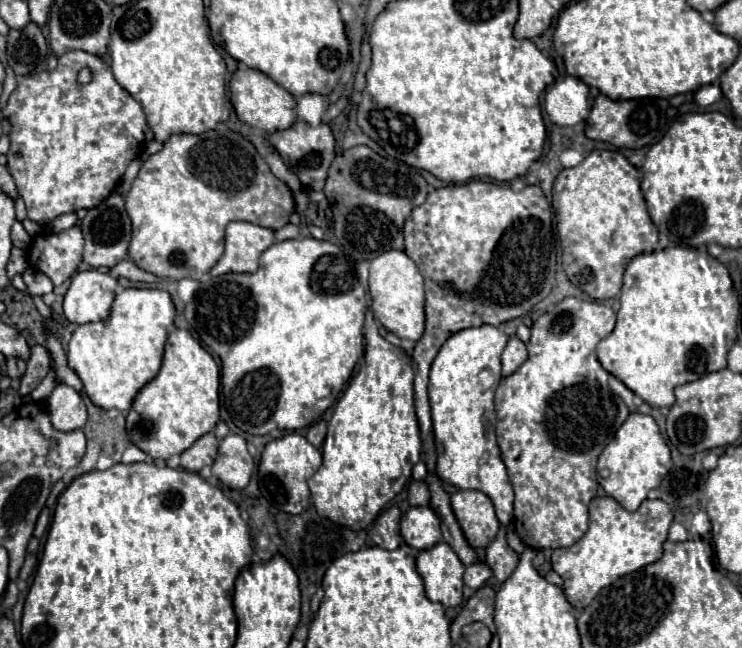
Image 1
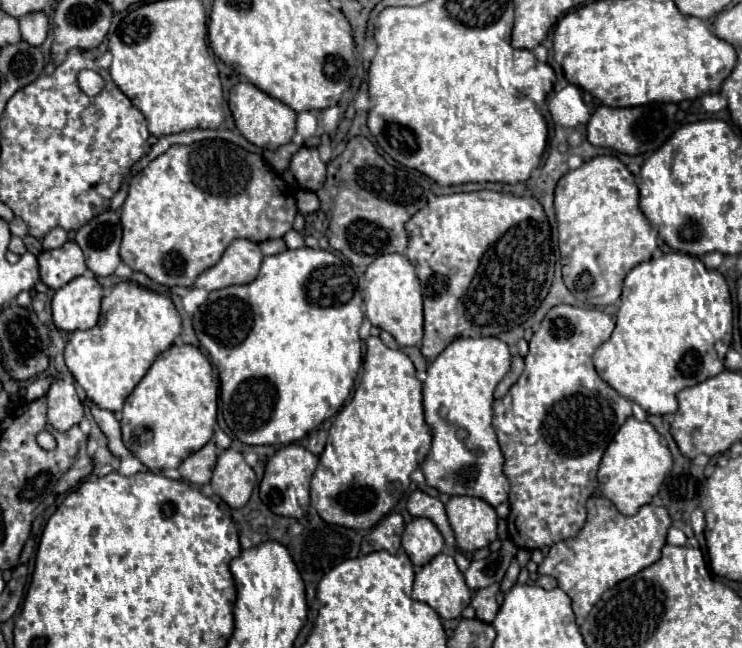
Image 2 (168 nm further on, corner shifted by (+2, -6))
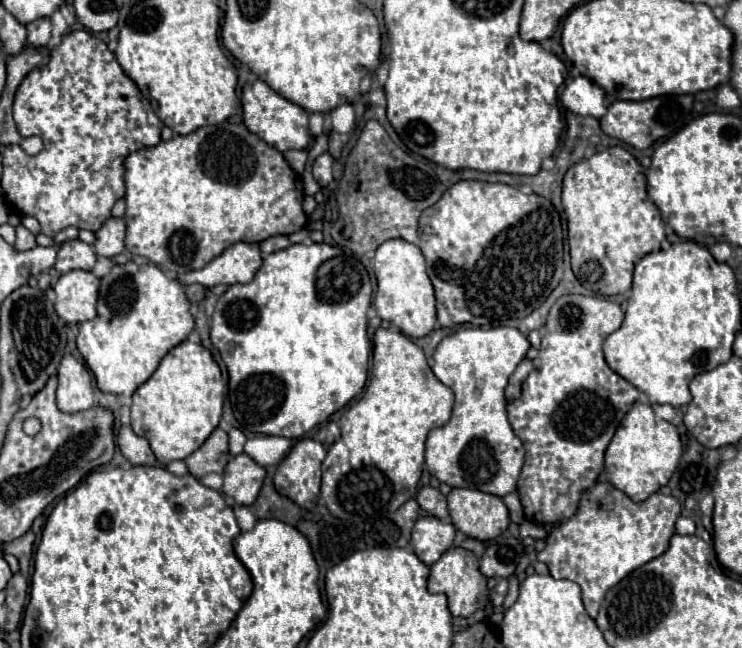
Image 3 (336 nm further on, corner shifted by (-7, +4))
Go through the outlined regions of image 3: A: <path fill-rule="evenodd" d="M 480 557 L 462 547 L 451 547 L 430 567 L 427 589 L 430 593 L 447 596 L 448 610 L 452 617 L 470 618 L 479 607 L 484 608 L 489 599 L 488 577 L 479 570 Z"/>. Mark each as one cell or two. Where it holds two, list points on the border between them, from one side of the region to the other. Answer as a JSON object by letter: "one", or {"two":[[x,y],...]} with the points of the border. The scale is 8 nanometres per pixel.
{"A":"one"}

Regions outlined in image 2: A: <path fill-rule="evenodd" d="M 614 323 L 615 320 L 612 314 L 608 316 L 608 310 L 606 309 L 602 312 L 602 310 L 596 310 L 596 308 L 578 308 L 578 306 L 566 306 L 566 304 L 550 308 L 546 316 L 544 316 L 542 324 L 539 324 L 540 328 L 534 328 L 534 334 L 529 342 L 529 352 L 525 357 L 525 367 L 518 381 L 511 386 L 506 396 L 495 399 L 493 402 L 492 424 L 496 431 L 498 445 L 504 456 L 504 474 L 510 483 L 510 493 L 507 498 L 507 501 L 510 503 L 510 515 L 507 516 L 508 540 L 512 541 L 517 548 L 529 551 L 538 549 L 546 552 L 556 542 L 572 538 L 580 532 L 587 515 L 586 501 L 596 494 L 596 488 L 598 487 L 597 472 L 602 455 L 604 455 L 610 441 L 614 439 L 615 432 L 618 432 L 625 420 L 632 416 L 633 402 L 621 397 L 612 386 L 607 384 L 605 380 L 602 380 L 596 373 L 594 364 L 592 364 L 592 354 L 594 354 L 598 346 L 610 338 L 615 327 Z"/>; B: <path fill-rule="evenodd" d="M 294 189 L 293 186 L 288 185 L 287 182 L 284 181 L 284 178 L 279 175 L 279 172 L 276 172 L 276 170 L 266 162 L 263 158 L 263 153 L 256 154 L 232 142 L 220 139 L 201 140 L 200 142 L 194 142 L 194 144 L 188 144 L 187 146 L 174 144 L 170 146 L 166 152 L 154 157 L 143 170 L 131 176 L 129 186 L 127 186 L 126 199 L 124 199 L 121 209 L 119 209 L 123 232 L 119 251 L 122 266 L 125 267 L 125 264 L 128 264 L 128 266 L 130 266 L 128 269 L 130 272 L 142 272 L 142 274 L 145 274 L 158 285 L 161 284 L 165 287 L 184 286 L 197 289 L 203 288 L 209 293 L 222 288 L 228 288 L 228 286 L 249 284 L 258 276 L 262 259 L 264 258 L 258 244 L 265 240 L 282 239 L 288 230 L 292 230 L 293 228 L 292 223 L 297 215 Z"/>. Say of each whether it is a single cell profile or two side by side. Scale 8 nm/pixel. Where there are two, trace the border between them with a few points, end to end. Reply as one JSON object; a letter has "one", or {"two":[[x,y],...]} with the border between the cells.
{"A":"one","B":{"two":[[257,244],[242,237],[234,239],[219,258],[193,282],[193,286]]}}

